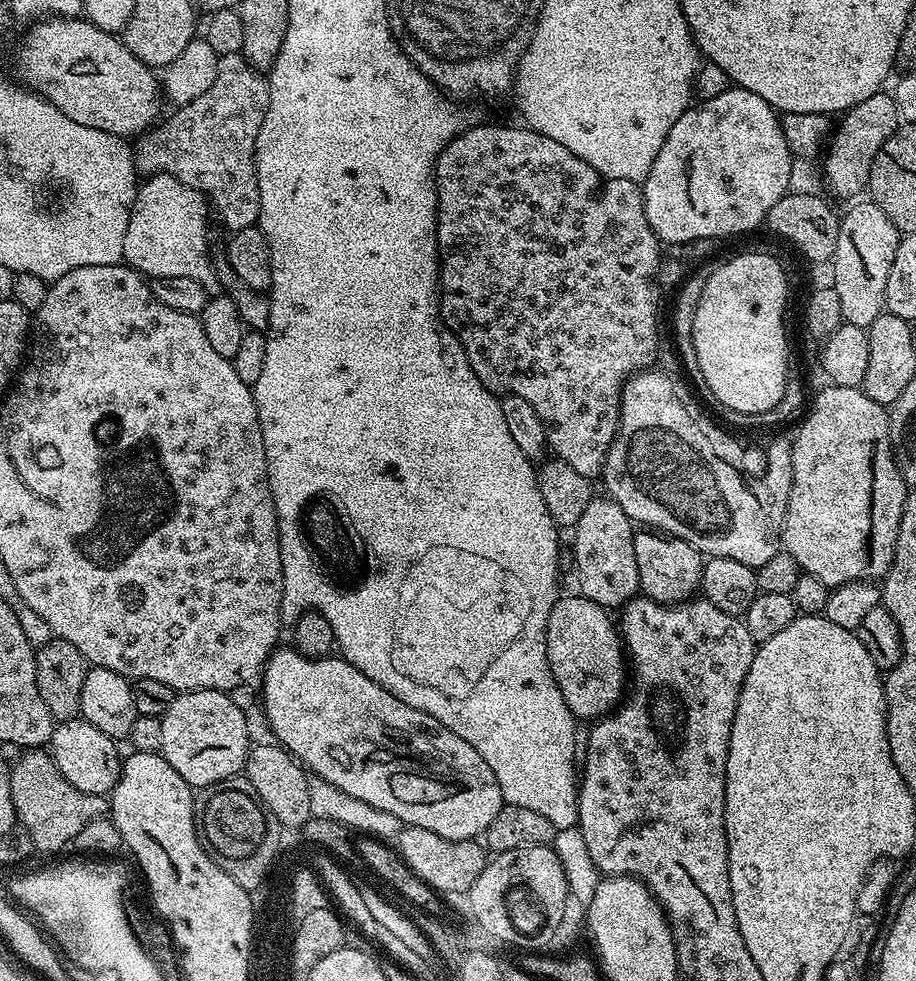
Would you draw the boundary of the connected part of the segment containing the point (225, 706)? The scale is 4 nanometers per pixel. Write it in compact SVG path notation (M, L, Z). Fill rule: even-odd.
M198 690L176 694L166 709L162 722L162 746L159 755L164 757L187 784L203 790L219 780L228 780L243 769L248 759L250 743L246 730L245 711L234 706L228 693L218 690Z

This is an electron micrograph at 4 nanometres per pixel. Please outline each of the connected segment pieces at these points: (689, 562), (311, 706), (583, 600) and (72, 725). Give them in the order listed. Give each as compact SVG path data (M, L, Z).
M656 530L634 531L634 562L638 562L640 592L659 604L683 604L700 592L705 557L690 542Z
M280 646L268 657L268 662L262 669L263 680L262 705L265 716L272 727L275 743L295 756L305 769L311 770L319 779L330 782L330 786L338 786L338 790L350 794L350 798L362 798L362 802L370 802L370 806L378 806L378 810L387 810L388 813L394 814L394 818L400 820L401 825L422 826L422 830L434 830L434 834L447 840L470 840L486 832L491 822L494 821L494 817L498 815L500 808L505 804L504 795L498 786L498 778L494 778L494 770L490 770L490 766L486 766L482 754L478 754L478 750L474 750L474 746L470 746L470 742L462 742L462 738L458 738L458 734L443 728L433 716L428 716L422 710L414 710L414 706L406 706L406 702L402 702L402 698L394 698L394 694L390 694L390 690L382 690L382 686L378 686L378 682L370 682L370 678L366 678L366 674L362 674L362 670L358 670L358 666L354 666L343 656L329 654L314 658L304 656L295 647L283 648Z
M573 594L573 596L561 595L554 602L550 610L550 618L546 622L546 654L550 662L551 673L558 682L558 688L566 700L567 708L573 716L585 721L601 719L611 713L623 699L628 684L628 666L626 663L623 640L620 639L618 624L610 617L609 609L600 604L590 602L590 598Z
M82 718L59 721L53 727L50 741L50 753L58 770L72 786L86 794L107 797L120 781L122 771L122 755L118 749L117 741L102 734L98 726L86 722Z

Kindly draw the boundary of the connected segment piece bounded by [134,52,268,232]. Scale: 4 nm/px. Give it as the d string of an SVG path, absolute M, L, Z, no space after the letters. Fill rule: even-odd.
M240 52L221 56L217 62L217 77L214 78L213 85L210 86L204 94L199 94L198 98L194 98L190 103L177 107L174 111L176 113L174 113L165 124L163 124L163 122L157 123L135 141L134 159L136 161L137 173L155 174L158 172L165 172L174 178L178 178L178 182L186 182L186 186L190 186L194 190L203 192L209 205L214 209L215 215L217 212L217 214L220 215L221 222L232 232L237 232L243 228L253 227L253 225L255 225L260 219L260 191L258 190L258 182L256 181L256 139L258 138L258 130L262 126L267 109L267 79L265 79L257 69L253 68L252 65L244 59Z

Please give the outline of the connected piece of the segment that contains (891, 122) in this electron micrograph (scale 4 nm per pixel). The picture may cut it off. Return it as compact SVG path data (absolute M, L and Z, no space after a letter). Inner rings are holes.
M881 90L866 98L866 102L858 102L858 106L848 109L839 120L840 125L835 125L822 156L822 180L836 196L856 196L867 189L870 166L878 150L882 150L882 142L898 127L894 102L887 91Z

